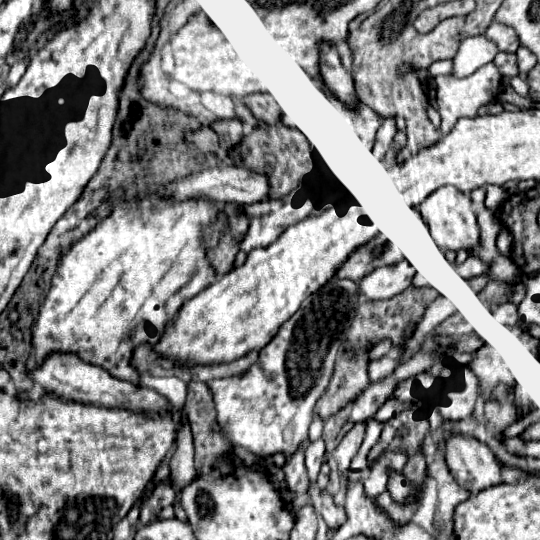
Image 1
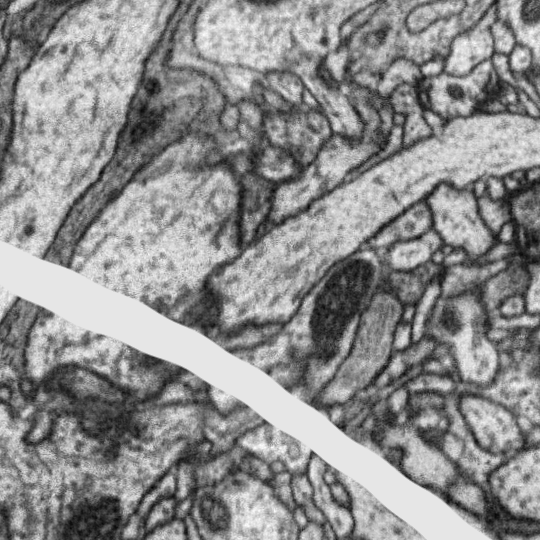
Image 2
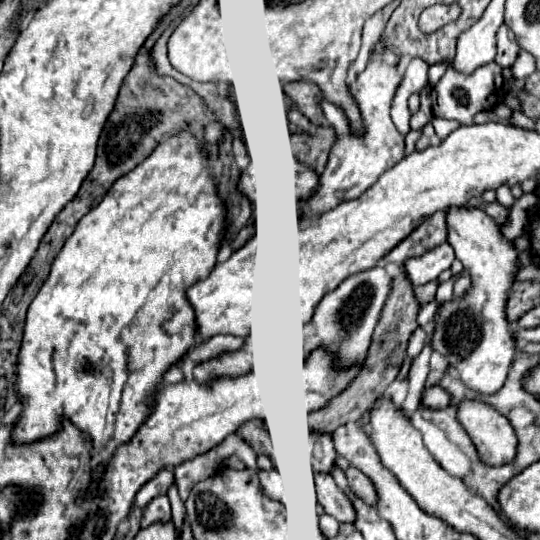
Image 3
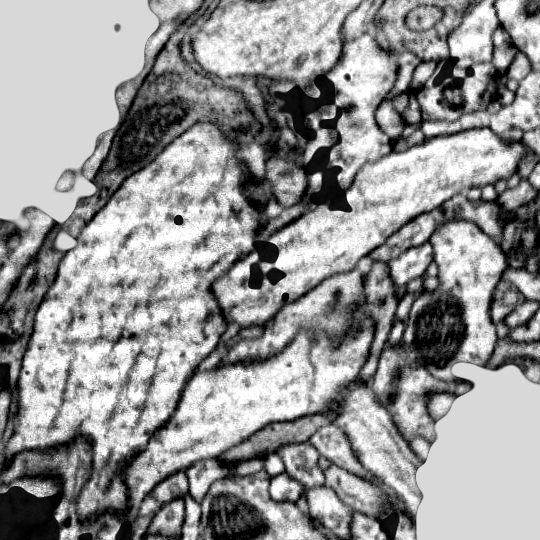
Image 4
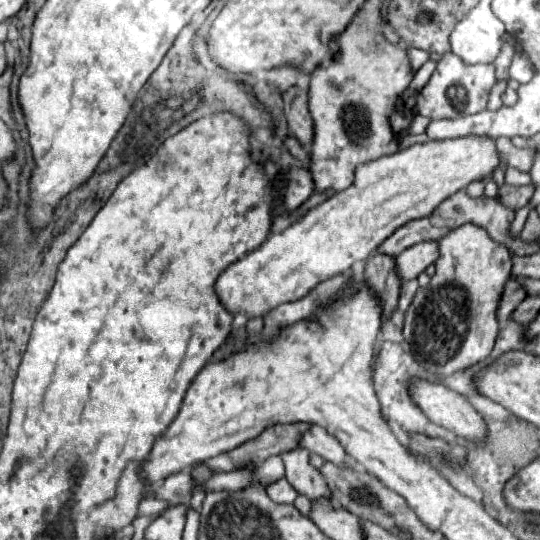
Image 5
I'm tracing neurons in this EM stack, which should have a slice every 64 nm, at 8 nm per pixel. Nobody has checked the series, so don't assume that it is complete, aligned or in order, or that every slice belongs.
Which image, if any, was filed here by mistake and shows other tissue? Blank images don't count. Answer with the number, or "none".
none

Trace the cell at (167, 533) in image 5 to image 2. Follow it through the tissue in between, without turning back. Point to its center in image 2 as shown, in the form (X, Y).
(164, 512)

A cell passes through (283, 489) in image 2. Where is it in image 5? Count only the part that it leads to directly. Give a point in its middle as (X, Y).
(280, 491)

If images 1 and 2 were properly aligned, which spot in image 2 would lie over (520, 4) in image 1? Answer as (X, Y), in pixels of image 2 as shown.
(517, 4)

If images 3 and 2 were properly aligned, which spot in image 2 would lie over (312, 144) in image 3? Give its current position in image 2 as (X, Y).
(299, 133)

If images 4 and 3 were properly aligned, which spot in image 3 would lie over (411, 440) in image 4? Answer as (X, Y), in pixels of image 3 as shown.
(426, 438)

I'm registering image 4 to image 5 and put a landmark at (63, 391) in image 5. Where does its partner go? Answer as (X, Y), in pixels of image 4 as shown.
(63, 391)

